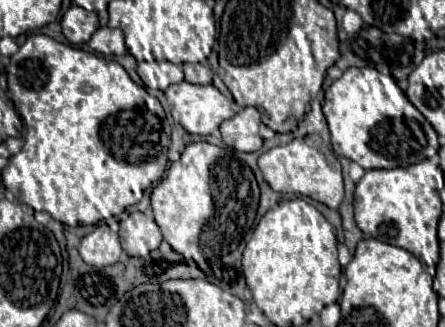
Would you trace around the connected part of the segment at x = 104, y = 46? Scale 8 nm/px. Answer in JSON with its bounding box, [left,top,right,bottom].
[89,27,111,55]

